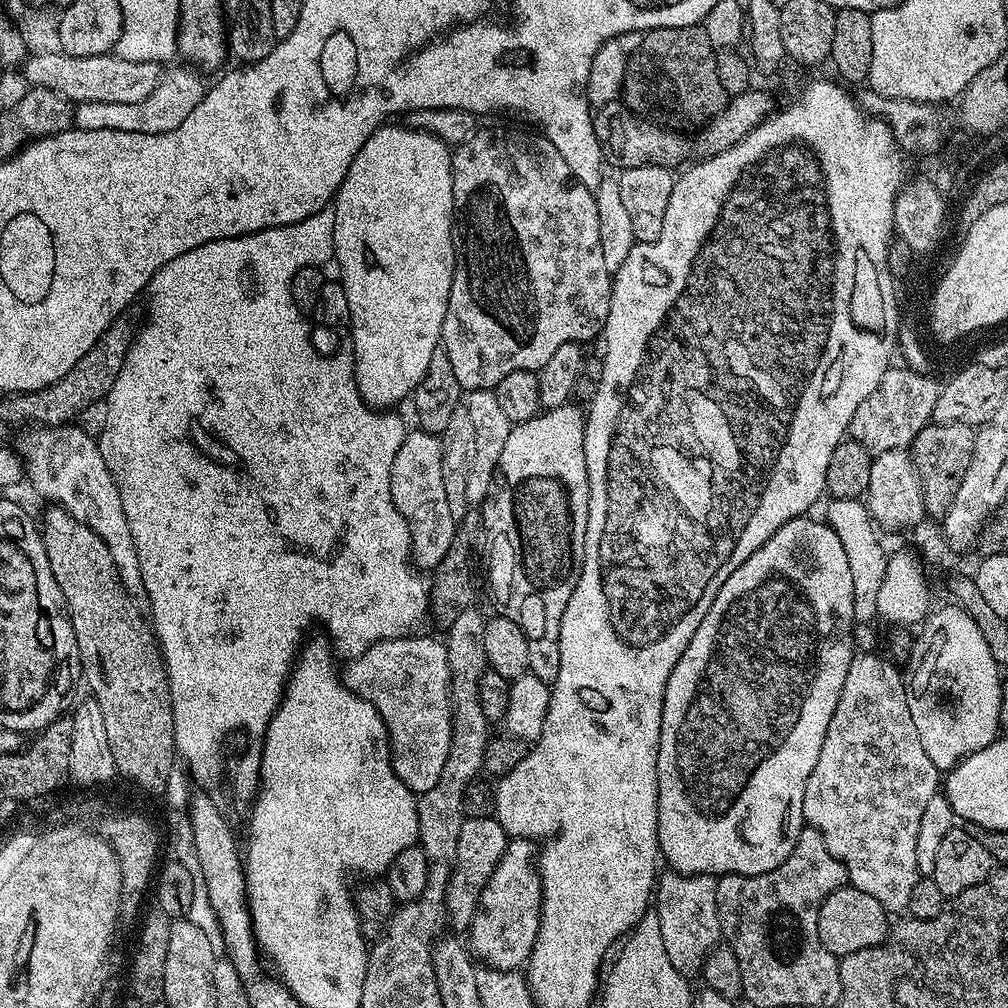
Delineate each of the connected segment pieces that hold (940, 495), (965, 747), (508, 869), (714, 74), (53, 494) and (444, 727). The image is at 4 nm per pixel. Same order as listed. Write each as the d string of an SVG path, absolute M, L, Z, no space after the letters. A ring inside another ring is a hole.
M930 422L914 438L910 446L912 464L916 468L916 477L922 490L924 511L929 517L942 518L954 503L958 495L958 486L970 470L974 458L977 429L970 424L937 424Z
M938 608L929 611L926 619L919 625L920 633L915 633L912 656L906 662L904 693L910 706L910 718L914 718L914 727L918 730L918 742L922 742L930 762L934 762L934 766L939 768L941 773L947 774L967 756L990 746L998 739L998 733L1001 731L1002 668L996 664L977 623L964 608Z
M509 839L502 858L498 858L498 866L494 866L494 874L490 874L490 882L482 890L472 924L466 930L466 940L473 957L487 967L515 972L528 963L544 905L537 860L538 848L533 841Z
M700 24L651 29L641 35L639 46L629 55L622 100L636 114L661 112L684 124L704 126L723 111L730 99L718 78L717 55Z
M69 422L59 426L36 426L25 431L28 433L21 438L18 452L26 467L27 483L32 483L33 490L45 496L48 502L66 509L74 518L90 526L98 538L106 542L106 550L110 550L110 558L114 558L122 586L126 586L133 598L143 597L144 578L134 534L130 534L130 522L122 508L122 494L106 466L99 439L76 426Z
M409 634L396 640L378 642L361 656L349 659L348 669L342 672L344 685L370 701L386 722L388 737L392 739L392 771L398 774L402 782L406 782L414 794L430 790L430 786L438 786L438 778L442 778L452 745L452 679L448 646L443 639L420 635Z

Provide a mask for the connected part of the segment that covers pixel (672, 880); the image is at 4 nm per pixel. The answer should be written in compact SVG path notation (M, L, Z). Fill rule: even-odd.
M665 871L654 889L654 909L662 926L663 945L674 968L692 978L703 969L708 953L721 943L716 881L714 876L683 876L681 872Z

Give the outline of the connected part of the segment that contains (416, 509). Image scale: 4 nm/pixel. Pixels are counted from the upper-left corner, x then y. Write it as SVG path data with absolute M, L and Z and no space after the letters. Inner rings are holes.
M415 431L405 435L402 446L398 446L398 454L394 454L390 470L390 494L394 498L394 506L398 506L410 526L415 567L434 570L442 558L446 558L446 550L450 550L450 542L454 542L458 522L454 514L450 514L450 502L446 502L446 489L442 483L443 439L434 432Z

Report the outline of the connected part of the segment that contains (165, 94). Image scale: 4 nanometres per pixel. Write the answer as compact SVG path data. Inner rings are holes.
M165 71L158 86L142 102L133 104L81 104L75 109L75 127L82 130L110 130L129 126L175 126L186 122L190 110L202 102L206 91L203 75L196 71L193 76L172 76Z

